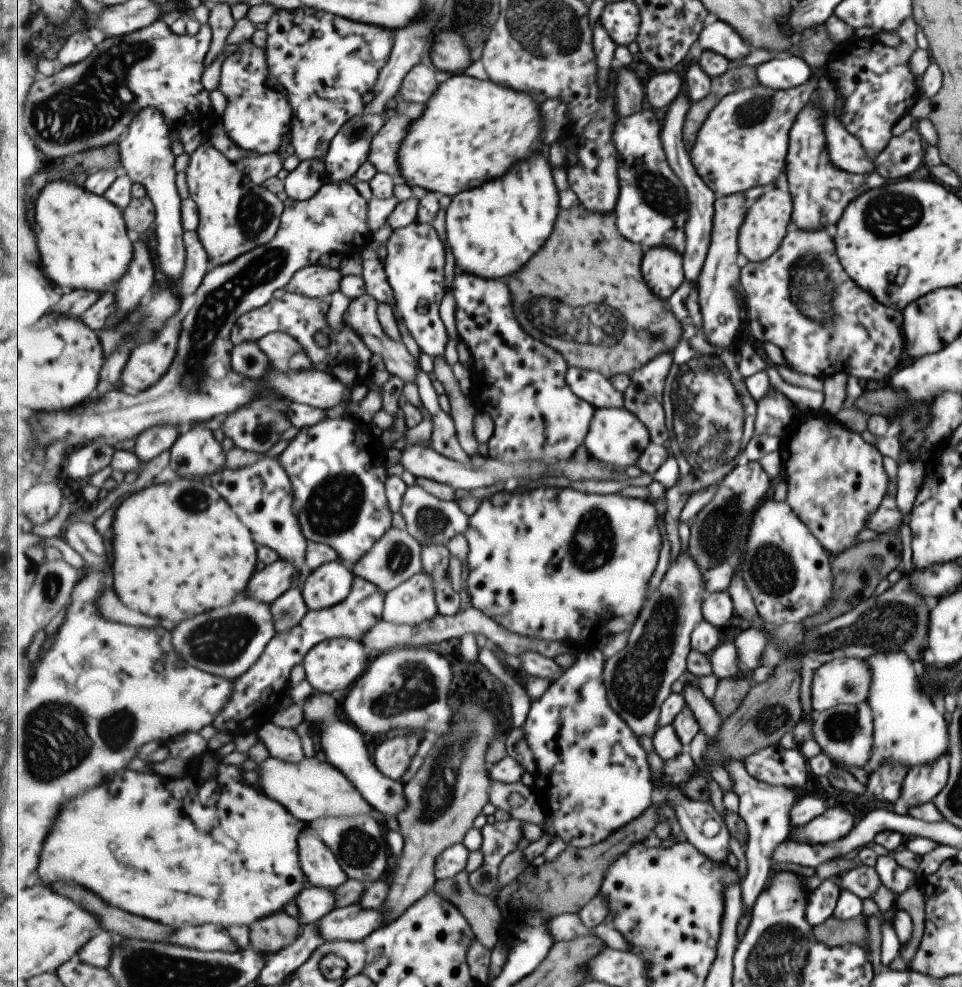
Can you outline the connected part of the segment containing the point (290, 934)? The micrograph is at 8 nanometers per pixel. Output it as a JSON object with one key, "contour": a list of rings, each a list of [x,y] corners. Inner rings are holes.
{"contour":[[[285,912],[265,916],[250,925],[251,945],[257,952],[271,955],[290,946],[300,936],[303,925]]]}

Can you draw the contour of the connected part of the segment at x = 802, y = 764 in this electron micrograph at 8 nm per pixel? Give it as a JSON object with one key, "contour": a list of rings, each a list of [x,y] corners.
{"contour":[[[776,743],[771,747],[759,750],[743,762],[747,772],[753,778],[774,786],[799,788],[803,792],[809,771],[806,759],[798,748],[785,750]]]}

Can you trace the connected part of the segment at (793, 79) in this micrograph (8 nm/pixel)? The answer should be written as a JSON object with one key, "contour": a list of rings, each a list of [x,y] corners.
{"contour":[[[779,55],[757,67],[759,81],[773,90],[787,90],[805,84],[813,70],[800,57]]]}

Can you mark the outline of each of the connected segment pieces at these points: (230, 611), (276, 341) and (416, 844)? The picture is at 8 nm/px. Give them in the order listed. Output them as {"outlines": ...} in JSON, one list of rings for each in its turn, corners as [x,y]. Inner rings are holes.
{"outlines":[[[[237,596],[229,606],[215,608],[195,616],[193,620],[189,618],[179,622],[173,630],[172,638],[175,651],[190,666],[233,681],[254,668],[276,632],[271,604],[249,596]]],[[[275,332],[265,336],[258,342],[259,348],[267,354],[269,362],[278,370],[289,370],[289,362],[295,354],[304,352],[305,348],[301,342],[297,342],[291,334],[287,332]]],[[[469,700],[465,702],[453,716],[453,726],[447,734],[443,734],[433,750],[430,750],[431,756],[425,760],[425,766],[417,772],[417,776],[403,784],[403,792],[407,798],[407,808],[403,808],[397,816],[399,824],[399,832],[402,834],[405,847],[401,858],[393,860],[393,879],[390,883],[389,896],[382,905],[385,912],[385,922],[381,924],[381,928],[385,928],[387,924],[395,922],[413,907],[419,900],[422,900],[430,891],[433,891],[438,880],[436,879],[436,864],[439,856],[443,855],[451,846],[464,843],[467,832],[473,829],[475,818],[483,812],[483,808],[490,802],[490,789],[492,786],[491,778],[489,778],[489,761],[488,754],[491,742],[495,740],[499,732],[499,720],[497,716],[485,708],[481,702],[477,700]]]]}

